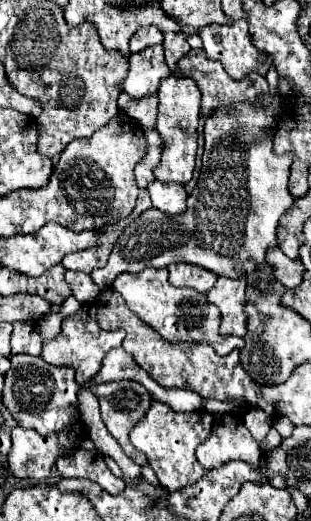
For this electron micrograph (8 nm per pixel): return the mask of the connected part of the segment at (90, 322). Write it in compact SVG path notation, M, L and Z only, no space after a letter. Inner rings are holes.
M82 304L82 308L74 314L64 318L62 322L62 330L54 340L46 340L42 346L42 358L52 364L52 366L68 366L76 370L76 382L78 384L86 384L90 382L98 370L102 368L102 360L106 356L106 352L110 352L112 348L120 346L124 340L122 330L114 330L114 332L106 332L98 326L94 314L90 312L90 308L86 304Z

